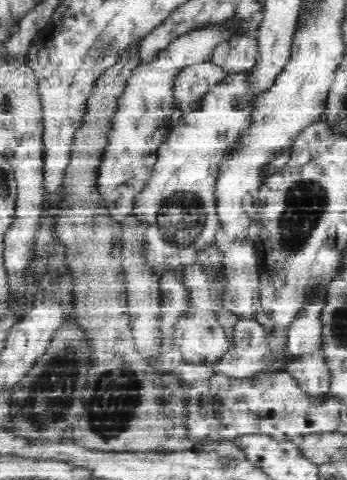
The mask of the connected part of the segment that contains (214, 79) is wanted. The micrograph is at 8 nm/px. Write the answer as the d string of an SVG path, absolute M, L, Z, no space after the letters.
M209 60L185 67L176 76L174 93L176 95L176 106L189 112L195 110L202 98L211 92L219 83L227 79L229 73Z

